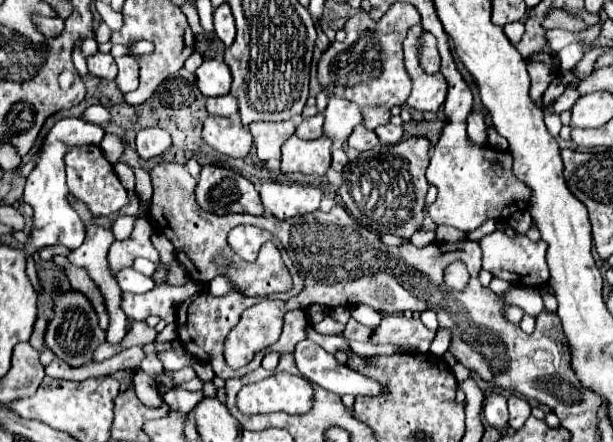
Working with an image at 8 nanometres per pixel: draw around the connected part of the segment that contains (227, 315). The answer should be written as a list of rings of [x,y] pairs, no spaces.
[[[196,292],[194,296],[191,296],[184,303],[187,308],[184,308],[184,318],[176,318],[176,326],[178,326],[178,338],[182,342],[182,346],[192,354],[196,356],[198,360],[202,362],[208,362],[214,370],[214,374],[222,380],[228,380],[228,378],[238,378],[238,376],[244,376],[246,372],[251,372],[261,367],[262,352],[256,354],[255,358],[246,366],[240,368],[240,370],[232,370],[232,368],[226,368],[226,362],[224,362],[224,356],[222,356],[222,344],[224,344],[224,338],[228,336],[228,332],[238,324],[242,312],[260,302],[260,298],[244,298],[240,294],[226,294],[226,296],[212,296],[208,292]]]

